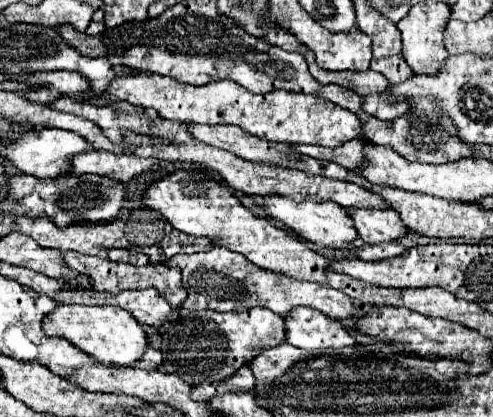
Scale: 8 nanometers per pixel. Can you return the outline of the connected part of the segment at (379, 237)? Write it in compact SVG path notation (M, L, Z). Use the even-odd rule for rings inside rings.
M346 208L346 214L354 220L354 228L366 244L392 242L406 234L398 212L392 208Z

